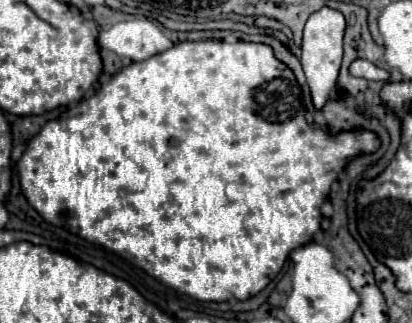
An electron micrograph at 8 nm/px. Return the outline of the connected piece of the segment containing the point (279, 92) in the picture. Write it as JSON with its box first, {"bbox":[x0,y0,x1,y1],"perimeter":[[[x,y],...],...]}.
{"bbox":[17,41,381,301],"perimeter":[[[187,41],[177,43],[157,57],[149,57],[139,63],[131,63],[119,71],[109,83],[101,85],[101,91],[67,109],[59,119],[49,121],[39,135],[35,135],[23,157],[17,161],[21,189],[31,207],[51,225],[65,227],[73,235],[83,237],[89,243],[101,245],[119,253],[133,265],[141,267],[163,285],[185,293],[199,301],[229,301],[251,299],[263,291],[281,271],[289,253],[301,245],[313,241],[313,235],[321,231],[323,215],[319,207],[325,203],[333,181],[343,169],[361,155],[371,155],[381,147],[381,139],[367,129],[351,129],[331,133],[323,127],[313,127],[303,117],[301,89],[291,75],[289,67],[277,61],[273,49],[263,43],[225,43],[225,41]]]}

